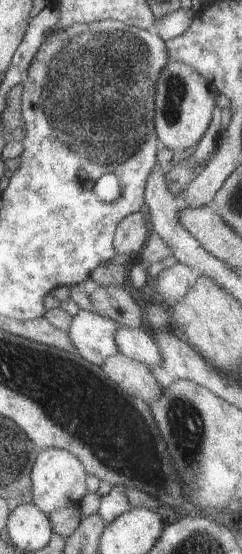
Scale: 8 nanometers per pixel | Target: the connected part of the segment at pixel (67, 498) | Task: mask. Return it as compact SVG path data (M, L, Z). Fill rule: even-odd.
M54 448L42 449L30 474L32 502L46 515L65 507L75 506L79 509L81 498L88 494L88 475L83 463L70 452Z

